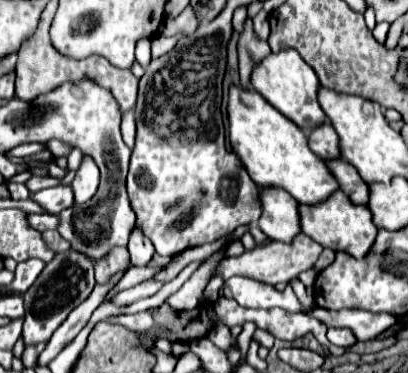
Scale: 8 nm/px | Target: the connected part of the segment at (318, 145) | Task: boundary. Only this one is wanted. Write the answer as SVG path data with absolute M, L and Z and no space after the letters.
M324 124L320 130L312 130L310 136L310 148L314 154L318 154L322 160L336 160L342 158L340 154L340 138L332 124Z

